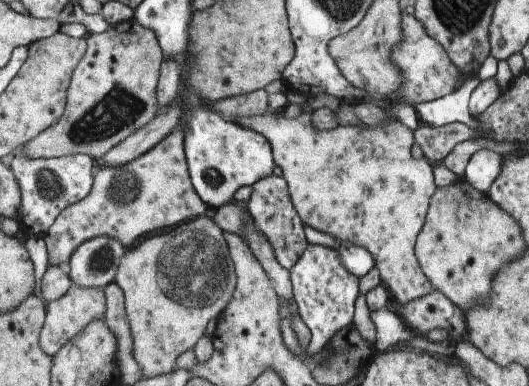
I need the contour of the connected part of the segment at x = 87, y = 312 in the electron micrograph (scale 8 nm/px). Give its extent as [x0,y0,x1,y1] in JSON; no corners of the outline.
[40,284,106,357]

